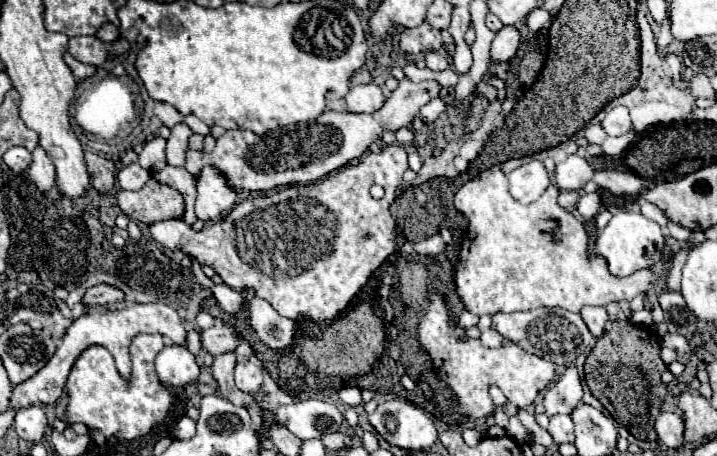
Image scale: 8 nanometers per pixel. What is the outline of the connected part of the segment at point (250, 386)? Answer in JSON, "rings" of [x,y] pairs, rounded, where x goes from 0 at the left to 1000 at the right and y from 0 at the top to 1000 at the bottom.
{"rings":[[[331,794],[328,803],[328,842],[336,860],[358,868],[367,838],[367,807],[353,794]]]}

